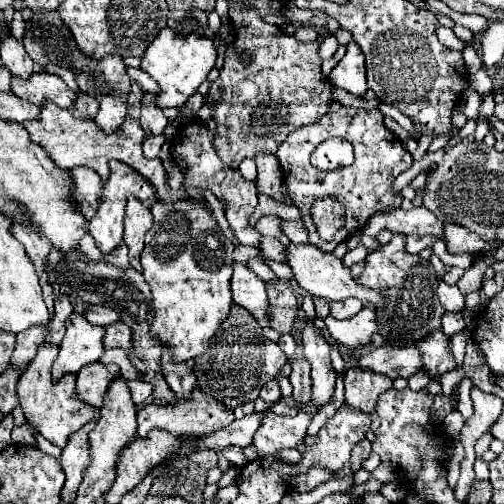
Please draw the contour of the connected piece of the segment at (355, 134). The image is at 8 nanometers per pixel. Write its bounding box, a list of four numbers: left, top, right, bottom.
[276,107,412,253]

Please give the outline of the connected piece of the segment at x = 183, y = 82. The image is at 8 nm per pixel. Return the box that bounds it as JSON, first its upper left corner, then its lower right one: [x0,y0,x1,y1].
[140,28,216,110]

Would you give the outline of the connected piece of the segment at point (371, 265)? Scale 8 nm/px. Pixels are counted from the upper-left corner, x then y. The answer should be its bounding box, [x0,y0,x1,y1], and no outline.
[356,234,444,342]

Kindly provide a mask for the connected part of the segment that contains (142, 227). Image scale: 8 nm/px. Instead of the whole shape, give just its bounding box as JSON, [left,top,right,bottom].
[124,198,152,272]

